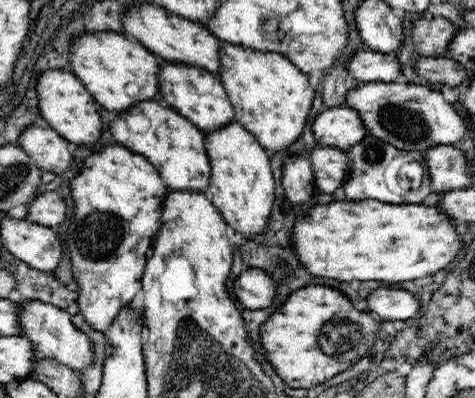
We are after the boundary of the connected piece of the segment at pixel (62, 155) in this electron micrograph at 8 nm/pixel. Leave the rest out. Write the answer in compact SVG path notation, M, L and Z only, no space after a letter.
M28 127L20 134L21 149L42 169L60 176L72 162L70 143L52 127Z

